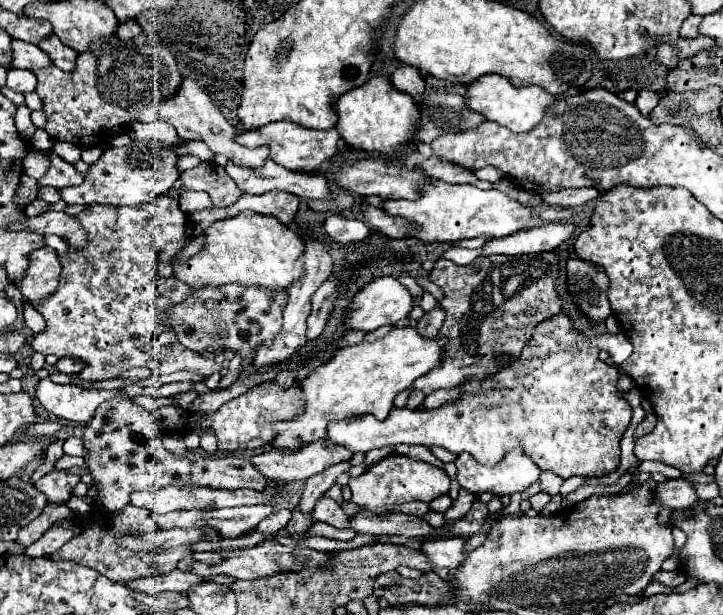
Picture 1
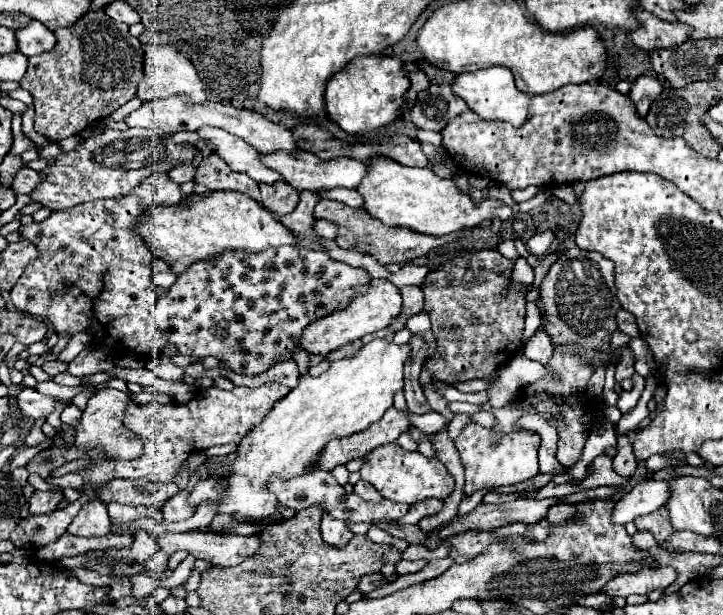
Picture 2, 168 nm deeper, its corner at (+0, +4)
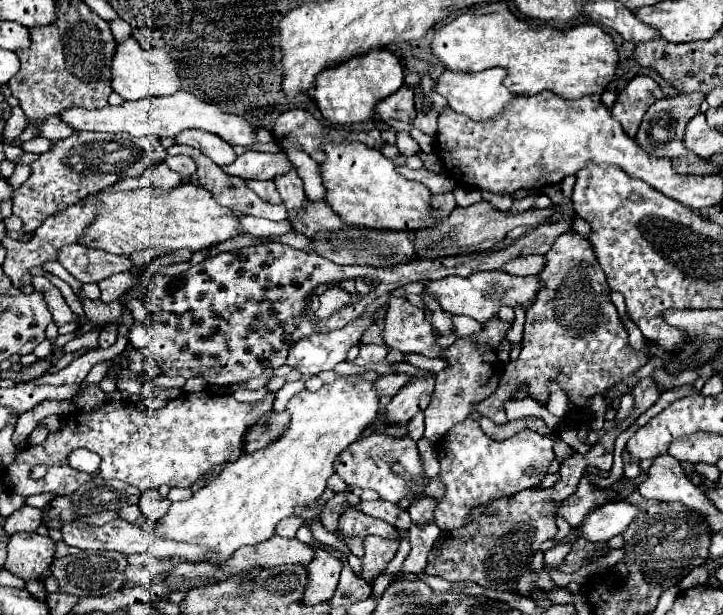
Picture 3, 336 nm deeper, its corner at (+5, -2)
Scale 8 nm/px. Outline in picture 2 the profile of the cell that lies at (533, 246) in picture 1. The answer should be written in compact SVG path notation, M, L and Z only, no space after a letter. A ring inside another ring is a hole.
M520 257L518 261L516 261L516 265L514 265L514 271L512 271L512 283L526 283L526 285L530 285L532 281L534 281L534 271L532 271L532 267L526 263L526 259L524 257Z

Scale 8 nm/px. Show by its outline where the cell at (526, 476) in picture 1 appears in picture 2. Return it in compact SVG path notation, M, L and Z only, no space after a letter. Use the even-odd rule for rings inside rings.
M468 423L462 433L454 439L460 453L460 461L466 469L464 495L472 495L480 489L516 485L520 481L532 479L538 475L538 447L540 435L534 431L514 431L514 433L494 433L482 425Z

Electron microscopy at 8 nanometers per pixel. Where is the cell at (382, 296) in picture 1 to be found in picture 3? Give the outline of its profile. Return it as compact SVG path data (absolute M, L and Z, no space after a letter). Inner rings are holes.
M379 307L373 315L359 315L357 319L349 321L349 325L341 327L341 329L335 329L335 331L329 331L329 333L313 333L305 339L299 339L295 341L295 345L291 345L289 349L289 357L287 357L287 365L299 369L303 375L317 375L321 371L327 371L327 369L333 369L337 363L345 361L345 355L347 351L353 347L353 345L359 345L361 341L361 335L365 333L365 329L369 329L369 325L373 325L377 321L377 315L381 313L383 307Z

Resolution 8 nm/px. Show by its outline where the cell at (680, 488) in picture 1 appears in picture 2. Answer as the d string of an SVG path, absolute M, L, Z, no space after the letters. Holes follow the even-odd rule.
M646 479L626 491L612 509L612 523L626 525L640 515L660 509L668 501L668 483Z

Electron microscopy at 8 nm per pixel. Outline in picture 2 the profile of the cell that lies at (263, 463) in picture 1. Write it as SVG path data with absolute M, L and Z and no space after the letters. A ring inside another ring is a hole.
M390 407L380 421L372 423L372 427L358 431L352 437L334 439L334 443L328 443L324 455L320 455L320 463L316 463L316 469L332 471L336 465L344 465L352 459L364 457L380 445L394 443L404 431L410 429L410 425L412 423L408 421L408 415L404 411Z

